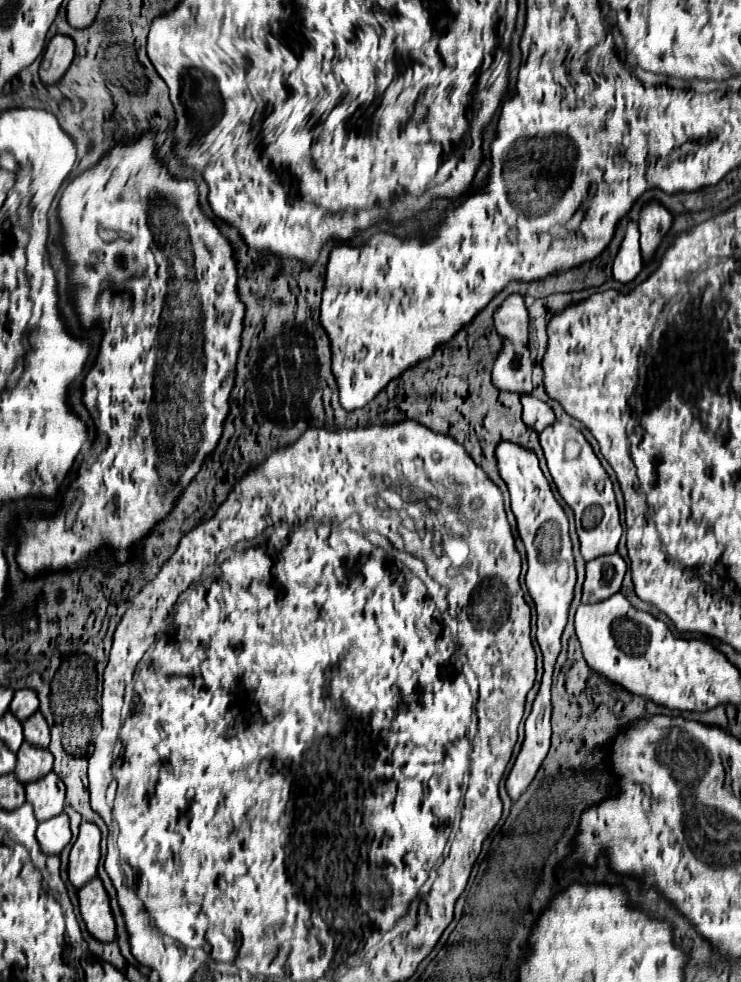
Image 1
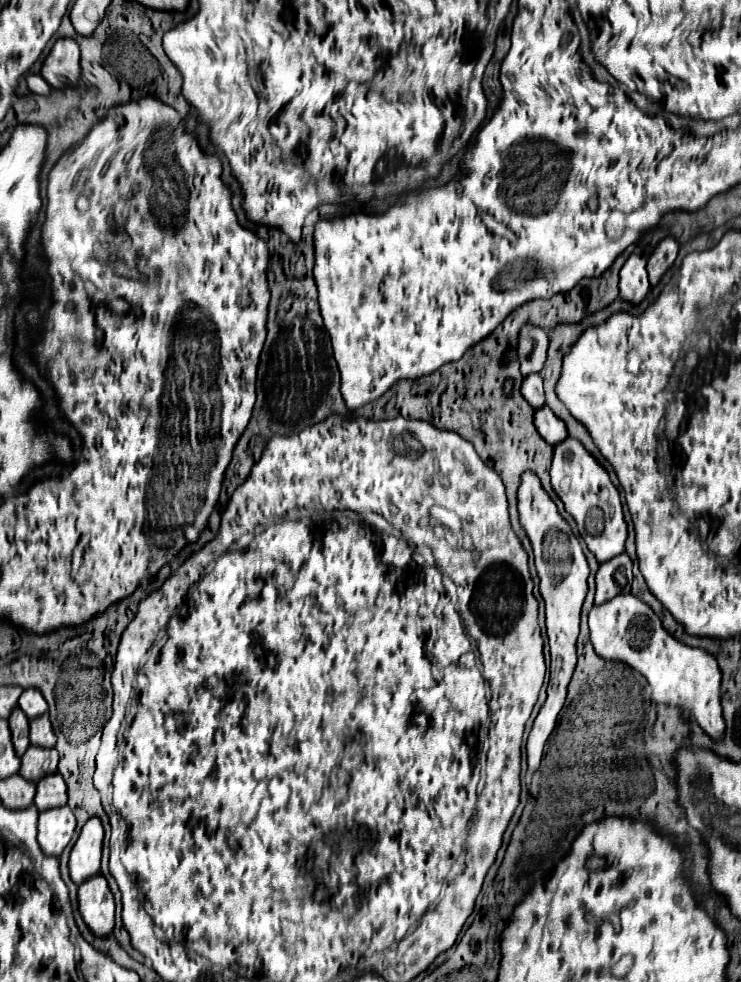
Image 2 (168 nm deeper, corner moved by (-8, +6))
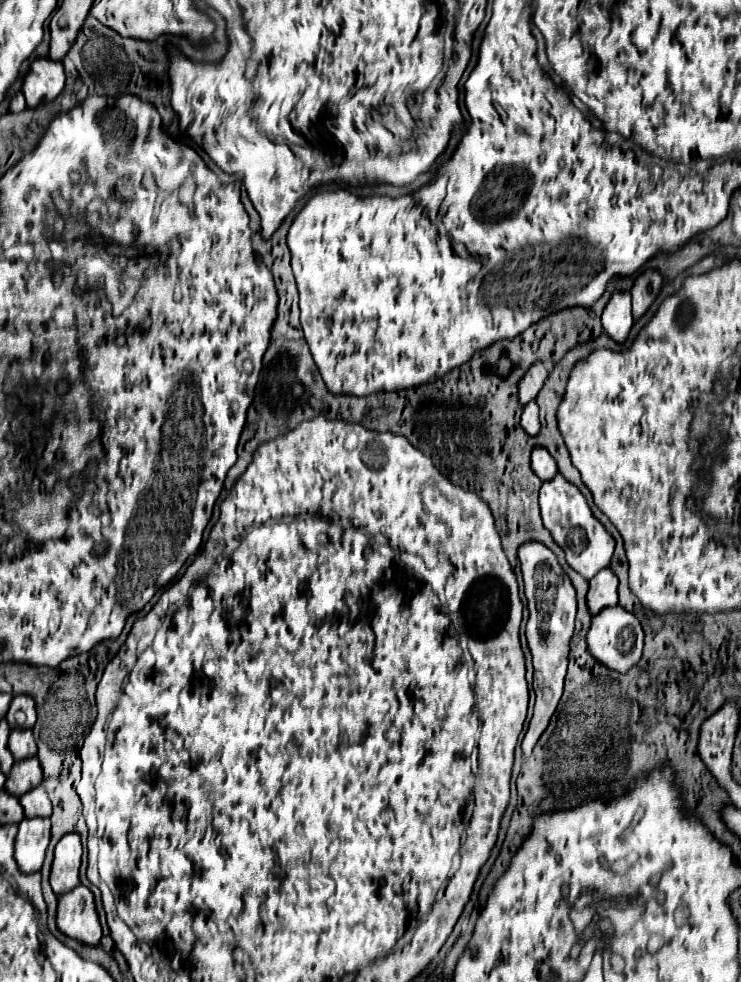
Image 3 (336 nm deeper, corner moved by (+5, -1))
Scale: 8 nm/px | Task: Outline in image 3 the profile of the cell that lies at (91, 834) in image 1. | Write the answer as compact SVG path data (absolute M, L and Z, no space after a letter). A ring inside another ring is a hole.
M69 832L67 836L63 836L63 840L59 840L51 866L51 888L57 896L73 890L79 884L81 854L83 844L77 832Z

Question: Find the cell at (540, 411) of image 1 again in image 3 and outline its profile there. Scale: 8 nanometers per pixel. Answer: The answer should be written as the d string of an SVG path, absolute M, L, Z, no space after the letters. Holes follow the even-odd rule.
M533 448L531 452L531 468L533 472L541 478L541 480L547 480L555 474L557 470L557 464L553 460L553 456L547 452L547 448Z

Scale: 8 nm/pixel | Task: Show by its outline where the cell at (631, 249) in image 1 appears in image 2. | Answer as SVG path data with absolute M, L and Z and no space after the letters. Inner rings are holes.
M632 255L620 271L620 299L638 305L650 291L648 273L646 273L646 259L640 255Z

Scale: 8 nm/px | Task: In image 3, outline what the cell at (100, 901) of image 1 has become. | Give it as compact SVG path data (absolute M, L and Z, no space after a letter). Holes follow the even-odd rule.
M79 884L71 892L59 896L57 926L65 936L75 938L81 944L89 944L89 946L99 944L101 924L95 910L93 894L87 886Z

